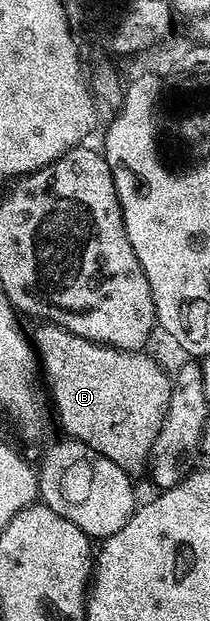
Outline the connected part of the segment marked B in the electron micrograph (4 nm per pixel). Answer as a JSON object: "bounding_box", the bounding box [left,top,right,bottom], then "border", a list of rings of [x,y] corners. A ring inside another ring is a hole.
{"bounding_box":[32,323,171,474],"border":[[[42,323],[37,327],[39,329],[32,333],[32,344],[40,354],[40,373],[44,381],[46,377],[45,392],[48,394],[53,416],[54,413],[58,416],[58,425],[66,432],[63,434],[100,451],[125,473],[145,474],[153,444],[161,433],[161,425],[168,411],[171,374],[166,373],[145,351],[133,353],[114,349],[111,345],[84,339],[59,325]]]}

